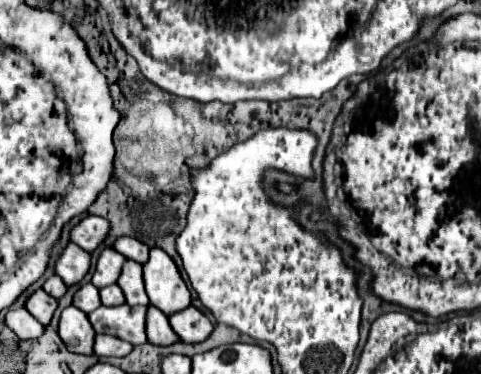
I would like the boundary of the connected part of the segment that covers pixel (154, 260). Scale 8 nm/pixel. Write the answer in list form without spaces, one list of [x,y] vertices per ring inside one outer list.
[[[152,247],[144,267],[144,283],[150,303],[166,315],[190,305],[190,291],[182,281],[176,263],[162,249]]]

